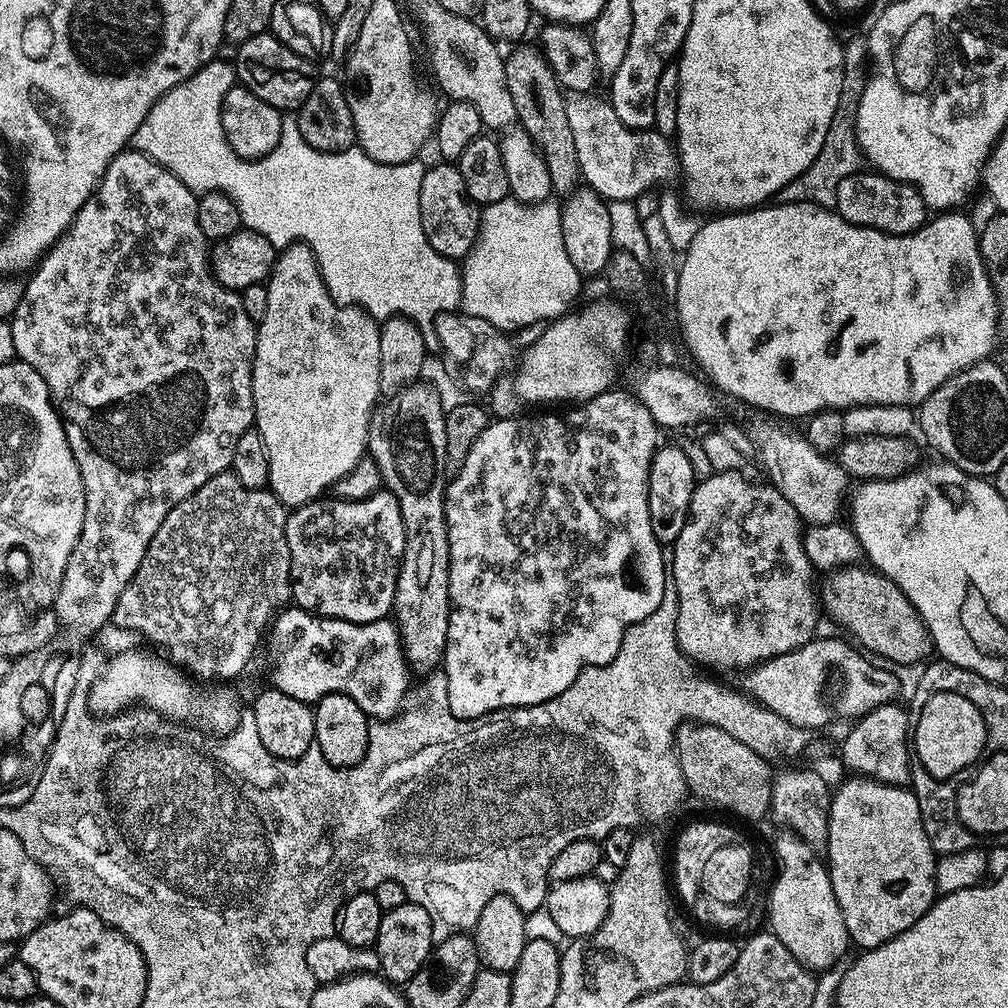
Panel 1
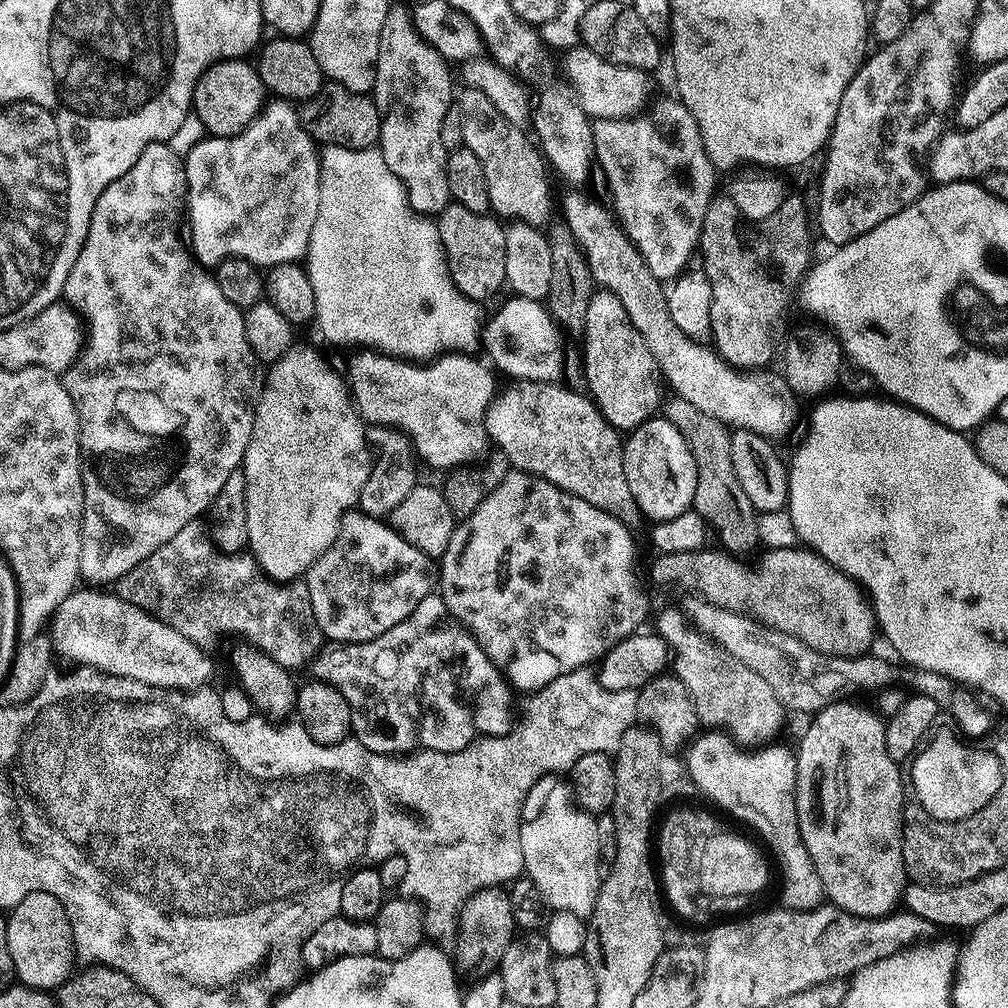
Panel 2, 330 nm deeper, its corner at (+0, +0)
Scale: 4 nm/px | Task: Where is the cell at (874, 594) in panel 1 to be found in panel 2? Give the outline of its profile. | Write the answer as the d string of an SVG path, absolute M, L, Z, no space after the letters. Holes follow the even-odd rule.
M807 546L795 548L770 548L761 551L761 556L753 564L727 550L720 552L668 553L657 555L652 564L652 580L656 584L681 584L684 590L693 590L704 599L714 602L731 612L742 612L751 620L757 620L768 628L782 634L798 638L810 650L818 650L831 656L862 656L873 651L872 643L878 640L876 612L872 609L871 599L863 587L840 568L835 568L826 558L816 555Z

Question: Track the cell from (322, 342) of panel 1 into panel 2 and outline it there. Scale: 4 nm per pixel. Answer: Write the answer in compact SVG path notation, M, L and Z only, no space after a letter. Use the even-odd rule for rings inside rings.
M293 343L286 354L267 369L266 383L261 387L260 401L256 404L250 446L246 446L242 465L248 483L248 548L265 575L287 582L307 573L309 566L334 542L340 519L359 505L373 459L366 443L366 424L360 418L347 379L332 369L331 362L314 345Z

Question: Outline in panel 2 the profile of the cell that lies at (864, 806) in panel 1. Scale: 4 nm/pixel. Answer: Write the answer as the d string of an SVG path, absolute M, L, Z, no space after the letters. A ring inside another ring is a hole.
M837 702L835 704L831 704L811 717L812 725L805 730L804 737L802 737L800 740L800 748L798 747L798 751L796 752L796 817L800 823L800 833L804 838L804 845L806 846L808 853L814 862L814 866L818 870L818 878L822 878L822 886L824 887L825 897L827 897L831 903L835 904L836 907L846 910L855 916L890 916L893 912L897 911L898 905L901 903L901 901L903 901L904 889L910 880L908 870L904 866L904 805L906 803L906 797L904 797L904 786L906 790L906 784L904 780L904 784L902 781L900 781L900 772L898 769L896 769L899 768L897 761L892 760L890 758L890 754L886 754L886 734L884 733L885 721L881 719L881 717L877 716L871 707L863 708L863 706L860 704L852 703L856 702Z

